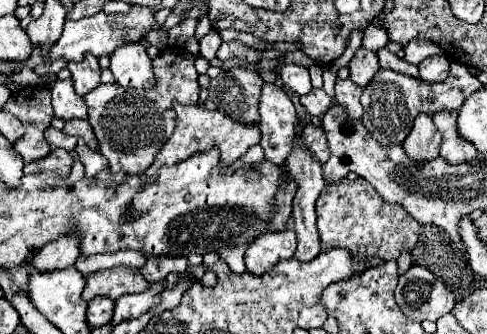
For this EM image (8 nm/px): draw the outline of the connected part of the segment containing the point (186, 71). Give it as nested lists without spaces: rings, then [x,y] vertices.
[[[165,49],[153,61],[153,69],[157,75],[157,85],[151,91],[131,91],[111,83],[99,85],[83,97],[89,107],[89,123],[99,139],[99,153],[109,161],[111,171],[125,169],[127,173],[143,173],[155,161],[155,155],[175,129],[173,101],[177,99],[183,101],[183,105],[197,105],[199,75],[193,59],[185,59],[181,51]]]

